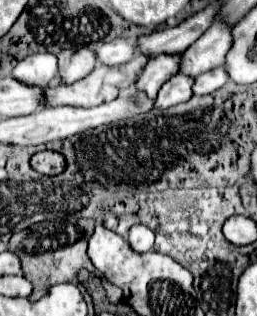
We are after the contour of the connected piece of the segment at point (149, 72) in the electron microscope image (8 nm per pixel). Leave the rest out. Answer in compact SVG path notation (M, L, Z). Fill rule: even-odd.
M158 55L150 59L146 67L142 67L142 73L138 75L134 87L146 93L146 97L156 99L160 85L168 81L174 73L178 73L178 63L180 63L180 55Z

